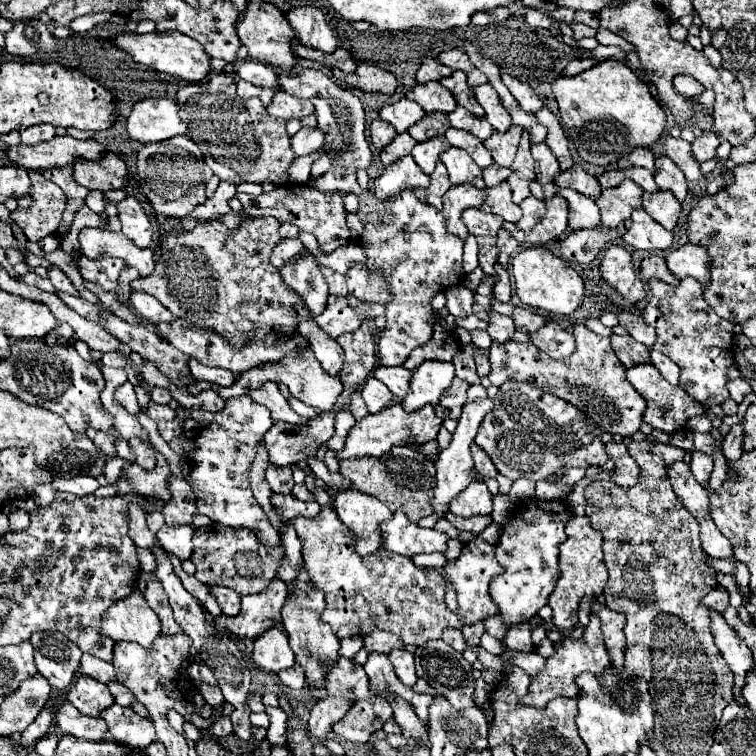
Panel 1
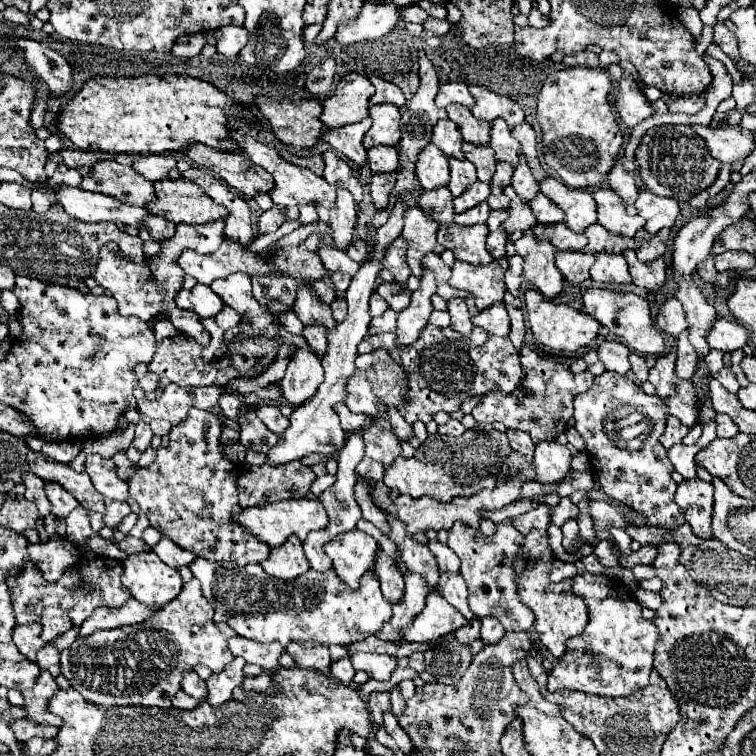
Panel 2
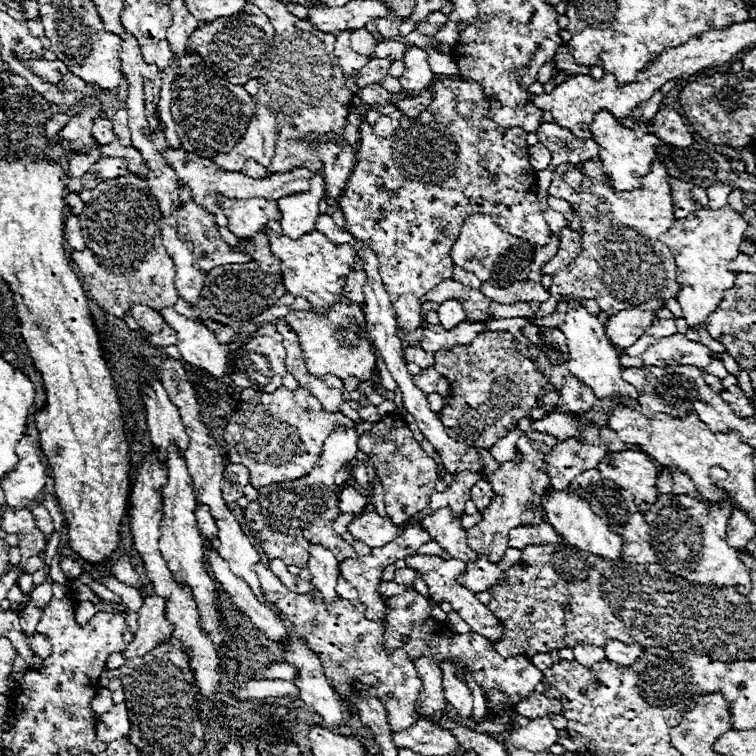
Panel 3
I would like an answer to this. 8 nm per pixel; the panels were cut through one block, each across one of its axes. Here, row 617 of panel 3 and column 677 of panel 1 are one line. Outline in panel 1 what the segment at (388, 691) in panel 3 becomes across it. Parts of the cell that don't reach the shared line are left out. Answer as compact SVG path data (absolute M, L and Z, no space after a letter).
M690 276L680 280L678 286L672 284L664 284L662 280L650 280L650 302L644 308L644 322L650 324L652 328L656 328L656 342L654 342L654 350L666 354L672 362L676 362L680 366L680 388L684 388L694 400L706 404L706 406L714 406L714 404L722 404L724 400L728 400L728 390L726 390L726 382L740 378L740 370L730 370L736 362L734 362L734 324L720 318L714 308L704 300L702 296L702 284L698 280L692 280Z

